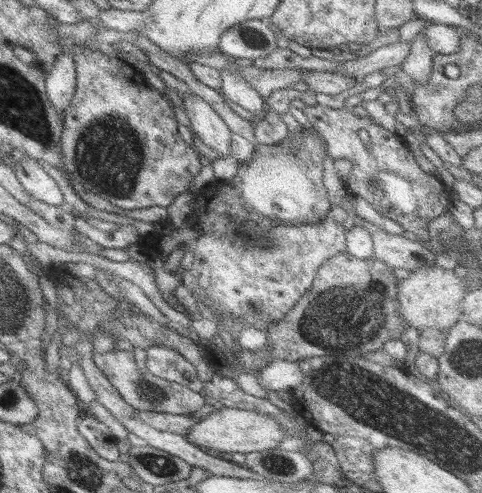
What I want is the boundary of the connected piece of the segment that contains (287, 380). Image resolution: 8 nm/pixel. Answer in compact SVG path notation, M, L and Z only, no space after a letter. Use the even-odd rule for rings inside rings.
M272 360L259 372L258 384L265 391L292 389L303 380L298 361Z

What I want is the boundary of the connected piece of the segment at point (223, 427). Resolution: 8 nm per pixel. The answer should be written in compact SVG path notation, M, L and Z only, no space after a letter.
M221 407L203 419L199 419L188 432L187 440L195 446L203 446L217 452L247 453L263 452L277 447L286 437L282 428L271 417L248 410Z

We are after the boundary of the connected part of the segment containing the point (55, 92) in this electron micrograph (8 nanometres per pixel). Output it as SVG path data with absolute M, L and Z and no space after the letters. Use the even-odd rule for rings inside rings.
M69 50L63 51L55 57L51 68L45 75L46 97L61 117L64 114L64 108L73 96L76 83L75 63Z

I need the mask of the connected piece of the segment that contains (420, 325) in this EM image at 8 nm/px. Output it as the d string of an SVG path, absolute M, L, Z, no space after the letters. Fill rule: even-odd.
M437 265L411 271L407 278L397 282L398 313L407 328L423 331L425 328L437 329L446 335L460 319L459 302L463 298L465 282L451 270L442 270Z

